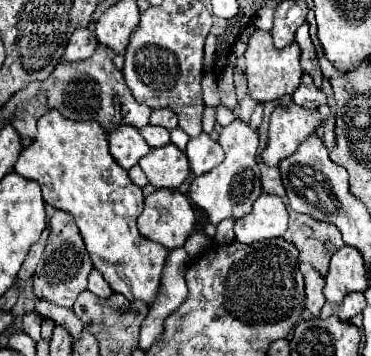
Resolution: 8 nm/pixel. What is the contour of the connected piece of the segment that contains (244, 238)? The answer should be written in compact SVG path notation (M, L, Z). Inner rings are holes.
M261 194L255 200L253 210L235 220L235 236L241 244L283 236L287 230L287 218L287 208L279 196Z

